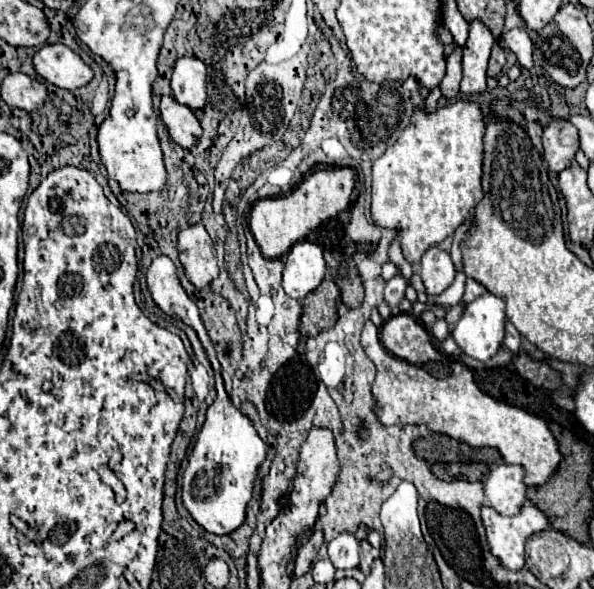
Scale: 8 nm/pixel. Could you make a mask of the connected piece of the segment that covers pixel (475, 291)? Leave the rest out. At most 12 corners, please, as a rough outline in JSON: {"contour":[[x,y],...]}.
{"contour":[[474,279],[466,281],[464,303],[472,303],[486,289]]}

